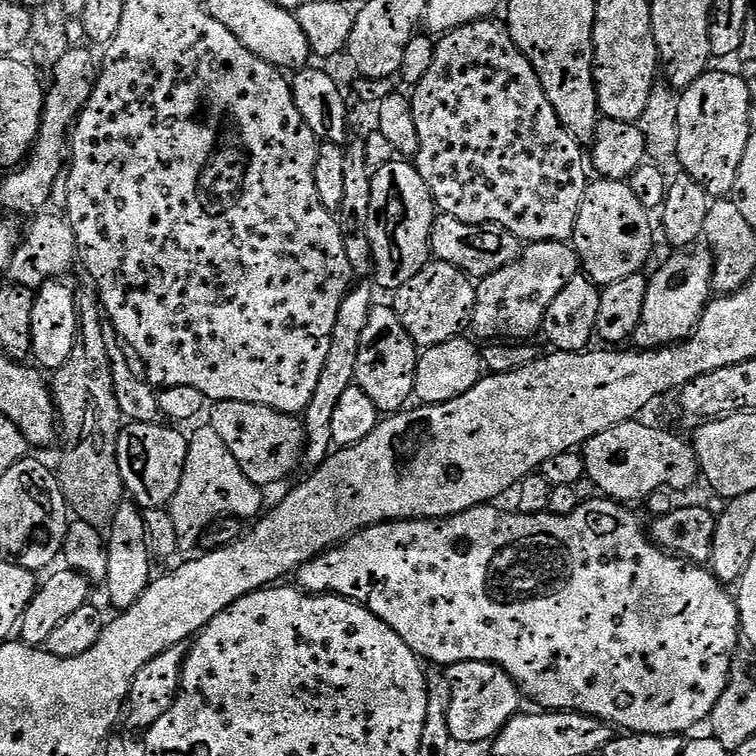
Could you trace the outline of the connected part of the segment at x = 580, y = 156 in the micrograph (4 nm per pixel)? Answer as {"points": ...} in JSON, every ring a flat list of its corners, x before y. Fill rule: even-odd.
{"points":[[503,19,475,20,473,24,467,24,461,28,455,28,452,32,443,33,436,40,434,62,430,62,430,70,426,70,426,78,422,78,422,82,415,85,410,97,414,123,418,130,418,142,420,143,420,149,416,152,414,163,416,169,422,174,432,199,436,202,437,209,443,215,453,216,462,222,470,222,471,224,497,224,513,232,521,242,571,241,572,232,578,222,578,210,582,206,582,198,590,183,590,175,588,176,590,168,586,163,586,152,581,144,564,129,554,106,550,106,550,98,546,94,538,74,532,68,531,62,524,57,518,50,516,43,512,41,508,25]]}

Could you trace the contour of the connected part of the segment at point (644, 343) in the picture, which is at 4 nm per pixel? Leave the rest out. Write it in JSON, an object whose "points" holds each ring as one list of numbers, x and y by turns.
{"points":[[700,242,695,248,671,254,655,274,649,277,642,318,631,339,633,345,641,351,656,351,689,338,712,298,712,248,706,242]]}

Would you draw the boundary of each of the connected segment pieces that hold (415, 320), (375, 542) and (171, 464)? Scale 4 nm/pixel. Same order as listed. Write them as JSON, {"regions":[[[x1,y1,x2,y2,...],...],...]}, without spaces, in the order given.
{"regions":[[[433,259,406,286,398,290,400,296,394,301,396,313,400,315,402,326,412,335,412,340,421,349,457,339,465,327,469,327,476,305,477,285,473,277,467,276,453,264]],[[595,498,581,503,574,510,574,514,566,514,565,516,554,516,548,512,540,512,537,516,524,516,515,510,503,512,502,509,496,508,500,506,481,506,471,508,465,512,459,512,453,516,445,516,442,520,389,520,387,524,375,524,369,528,363,528,362,531,356,532,353,536,348,537,343,544,337,544,335,548,329,548,327,552,320,556,314,557,312,560,301,565,294,573,294,580,303,591,313,594,335,594,337,596,345,596,347,600,353,600,355,604,360,604,364,608,368,608,377,616,382,618,382,622,386,622,386,626,390,626,390,630,394,630,394,634,398,634,398,638,402,638,402,642,406,642,406,646,410,646,410,650,414,650,414,654,420,657,421,661,429,662,433,660,433,665,447,666,457,664,458,662,470,662,477,660,478,662,490,662,497,664,502,670,506,670,506,674,510,674,513,682,520,687,521,693,525,697,528,696,533,700,533,705,539,706,544,710,563,710,566,712,581,712,587,716,593,716,599,720,605,720,606,723,615,726,617,729,623,730,625,733,641,732,642,734,688,734,695,724,700,724,709,719,714,710,714,706,718,702,718,698,722,698,722,690,726,690,728,685,728,675,732,669,732,658,737,655,738,647,736,643,741,643,742,629,740,626,740,612,736,608,735,595,730,591,727,592,722,581,715,576,705,565,694,564,691,560,686,560,682,556,674,556,671,552,665,552,654,543,651,535,646,531,646,524,643,524,634,513,631,512,631,507,625,506,621,501,611,498]],[[128,422,121,427,118,438,118,470,122,474,122,482,127,495,144,510,171,505,186,466,189,437,162,425,160,422]]]}

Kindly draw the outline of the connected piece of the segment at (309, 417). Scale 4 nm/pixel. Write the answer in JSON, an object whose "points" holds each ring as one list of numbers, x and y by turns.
{"points":[[353,287,340,303,338,318,334,326,334,334,330,338,330,354,326,354,326,366,322,366,322,378,318,378,318,386,314,389,314,398,310,398,308,407,302,413,306,429,306,447,304,460,319,466,328,459,333,451,332,435,330,434,330,417,342,394,347,388,353,387,358,367,358,350,362,342,362,330,366,330,366,318,370,318,370,310,374,306,372,292,368,288]]}

